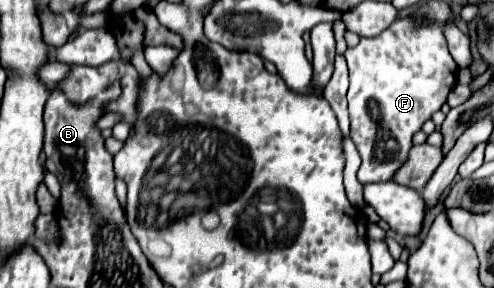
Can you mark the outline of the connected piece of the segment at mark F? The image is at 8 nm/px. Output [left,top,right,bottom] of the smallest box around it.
[344,16,457,184]

